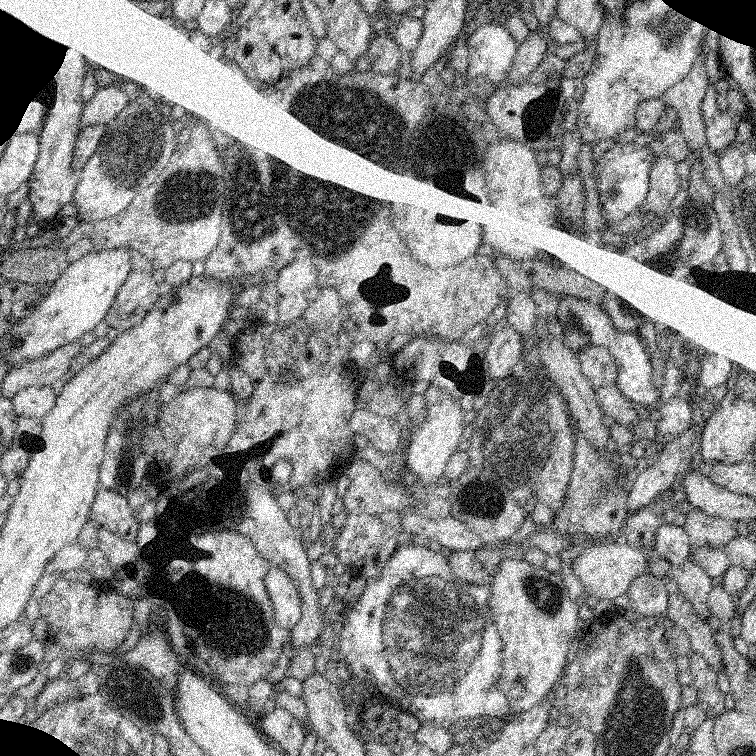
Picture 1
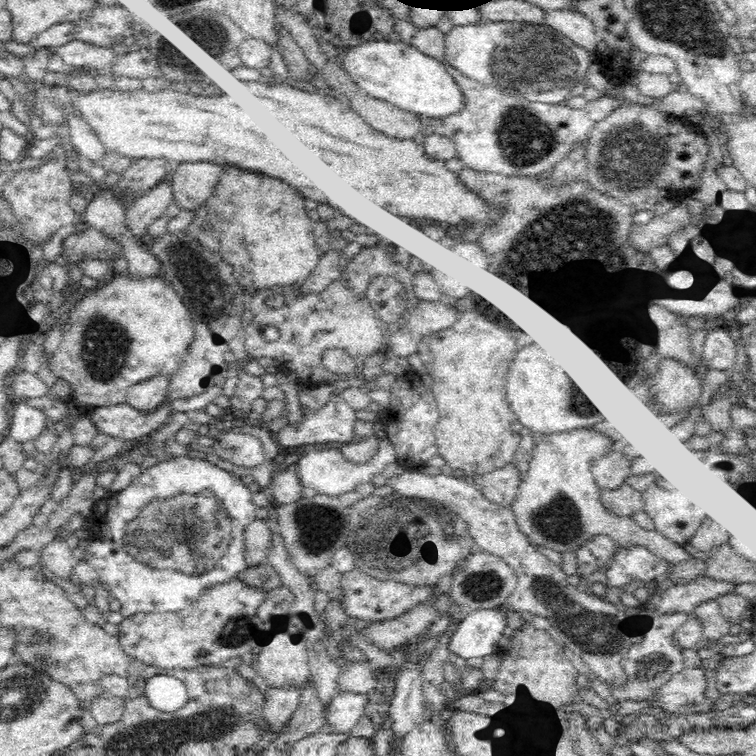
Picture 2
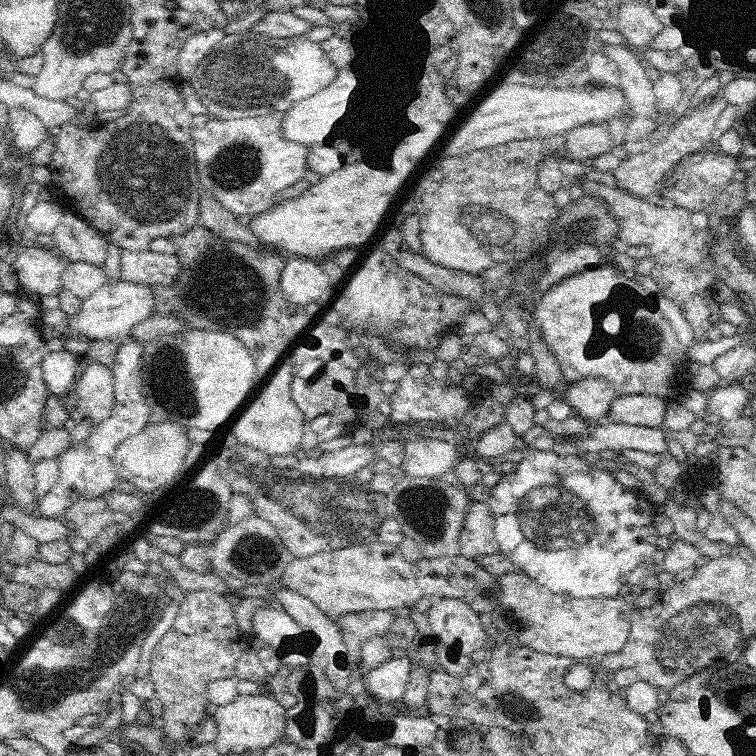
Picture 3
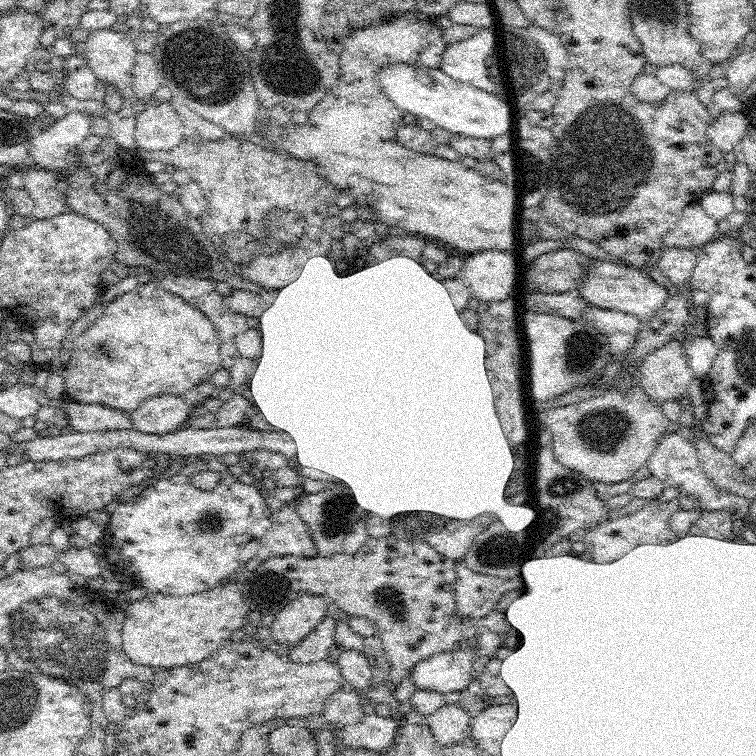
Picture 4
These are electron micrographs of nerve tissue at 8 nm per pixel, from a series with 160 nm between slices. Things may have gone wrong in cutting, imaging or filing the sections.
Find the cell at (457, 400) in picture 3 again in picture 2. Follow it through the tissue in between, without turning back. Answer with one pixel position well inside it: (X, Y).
(335, 422)

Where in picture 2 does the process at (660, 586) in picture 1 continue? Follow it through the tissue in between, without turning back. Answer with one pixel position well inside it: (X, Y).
(280, 705)

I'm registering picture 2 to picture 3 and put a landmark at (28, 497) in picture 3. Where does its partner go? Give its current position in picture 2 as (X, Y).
(749, 475)

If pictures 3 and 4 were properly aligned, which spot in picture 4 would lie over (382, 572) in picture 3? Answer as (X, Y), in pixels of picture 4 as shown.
(376, 577)

